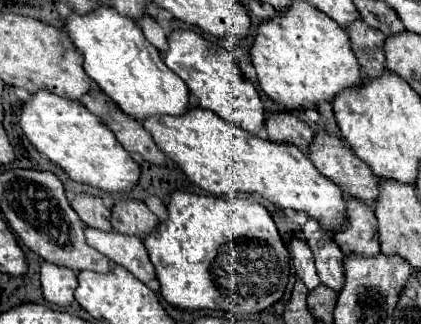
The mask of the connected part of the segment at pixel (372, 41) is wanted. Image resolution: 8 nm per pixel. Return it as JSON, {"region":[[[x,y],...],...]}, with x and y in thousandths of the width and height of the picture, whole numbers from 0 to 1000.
{"region":[[[846,62],[827,80],[827,111],[836,123],[836,154],[865,210],[869,235],[879,247],[903,241],[917,216],[912,204],[912,123],[917,111],[888,86],[879,86],[865,62]]]}

